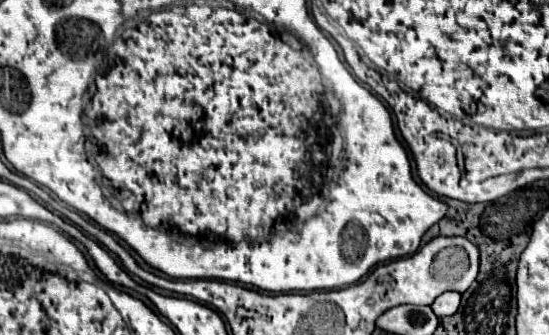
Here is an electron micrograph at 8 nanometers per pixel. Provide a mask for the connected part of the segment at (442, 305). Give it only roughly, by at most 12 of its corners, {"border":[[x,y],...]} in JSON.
{"border":[[444,292],[432,302],[438,316],[458,310],[460,292]]}

